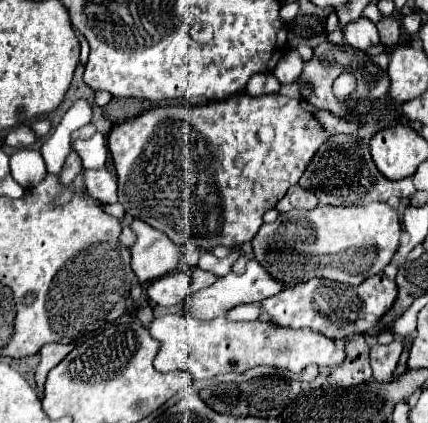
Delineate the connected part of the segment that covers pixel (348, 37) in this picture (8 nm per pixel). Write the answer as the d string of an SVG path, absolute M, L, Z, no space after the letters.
M362 16L360 20L344 26L344 40L356 50L368 50L370 46L380 44L380 34L376 24Z

